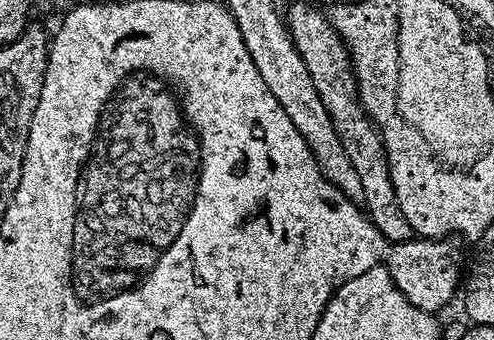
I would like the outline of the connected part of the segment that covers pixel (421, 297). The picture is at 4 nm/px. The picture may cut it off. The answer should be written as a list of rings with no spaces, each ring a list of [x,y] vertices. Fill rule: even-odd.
[[[413,237],[409,242],[394,243],[388,248],[385,266],[390,269],[394,283],[405,293],[406,299],[422,311],[439,312],[454,297],[458,285],[460,288],[463,277],[461,267],[463,265],[464,268],[465,259],[463,263],[461,247],[457,242],[451,237]]]

